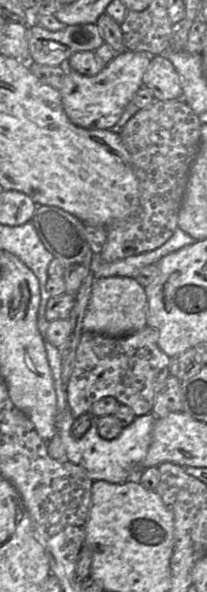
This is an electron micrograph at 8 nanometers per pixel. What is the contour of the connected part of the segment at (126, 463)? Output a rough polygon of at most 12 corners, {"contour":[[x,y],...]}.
{"contour":[[70,408],[56,430],[92,481],[139,482],[156,417],[136,416],[111,440],[93,415],[80,438]]}

